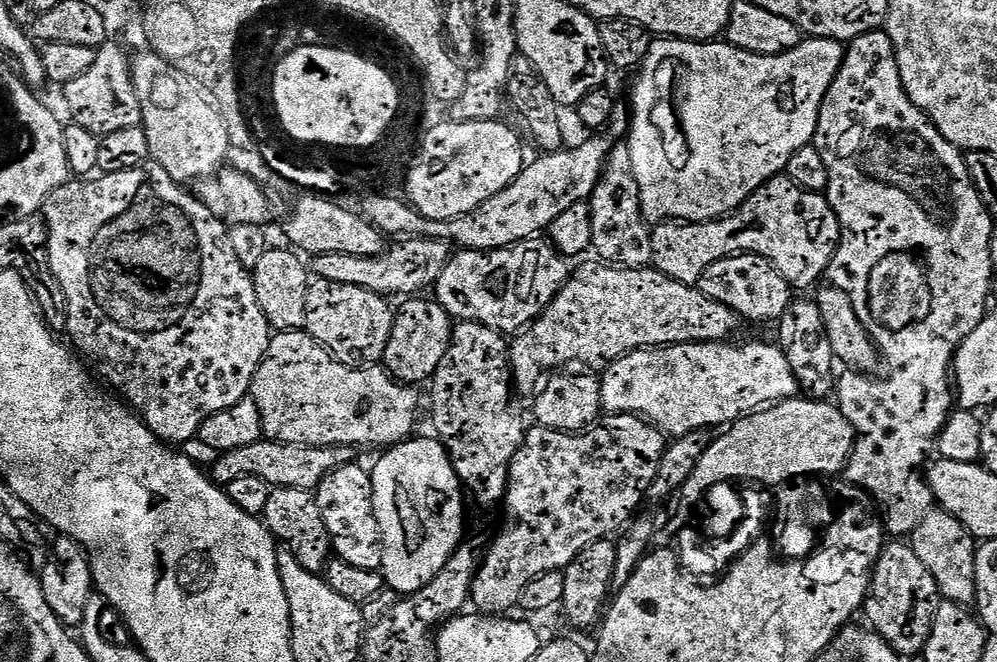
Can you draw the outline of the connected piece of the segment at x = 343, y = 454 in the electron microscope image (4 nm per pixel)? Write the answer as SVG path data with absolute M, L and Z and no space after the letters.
M261 438L254 446L242 446L239 450L221 452L210 466L213 484L227 486L234 478L262 478L273 488L293 488L315 493L316 487L334 470L353 463L358 452L354 448L342 446L306 446L305 444L283 444L277 440Z

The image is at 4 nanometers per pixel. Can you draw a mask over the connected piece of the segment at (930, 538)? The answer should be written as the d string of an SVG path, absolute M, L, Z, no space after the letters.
M933 508L922 518L908 542L922 564L933 574L943 599L965 606L975 603L978 544L972 533L965 530L957 519L944 509Z

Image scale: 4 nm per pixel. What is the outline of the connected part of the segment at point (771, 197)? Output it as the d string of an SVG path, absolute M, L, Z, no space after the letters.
M786 174L767 180L741 208L730 216L719 220L706 220L703 224L687 222L665 222L652 228L652 264L656 271L666 274L683 284L699 285L702 274L714 262L725 260L727 256L751 254L770 261L786 278L793 289L808 288L819 276L828 271L830 262L840 245L840 223L830 206L827 195L802 190Z

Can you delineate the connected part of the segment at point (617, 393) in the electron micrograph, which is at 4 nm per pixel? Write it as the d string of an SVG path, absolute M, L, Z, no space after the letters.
M732 342L670 344L667 348L643 348L631 352L629 356L607 365L603 373L605 376L600 380L603 411L641 416L668 438L681 437L694 431L704 432L710 429L708 427L719 429L731 425L742 416L765 406L779 404L781 400L791 400L797 395L798 385L787 355L783 348L772 344L744 344L741 348L735 348Z

